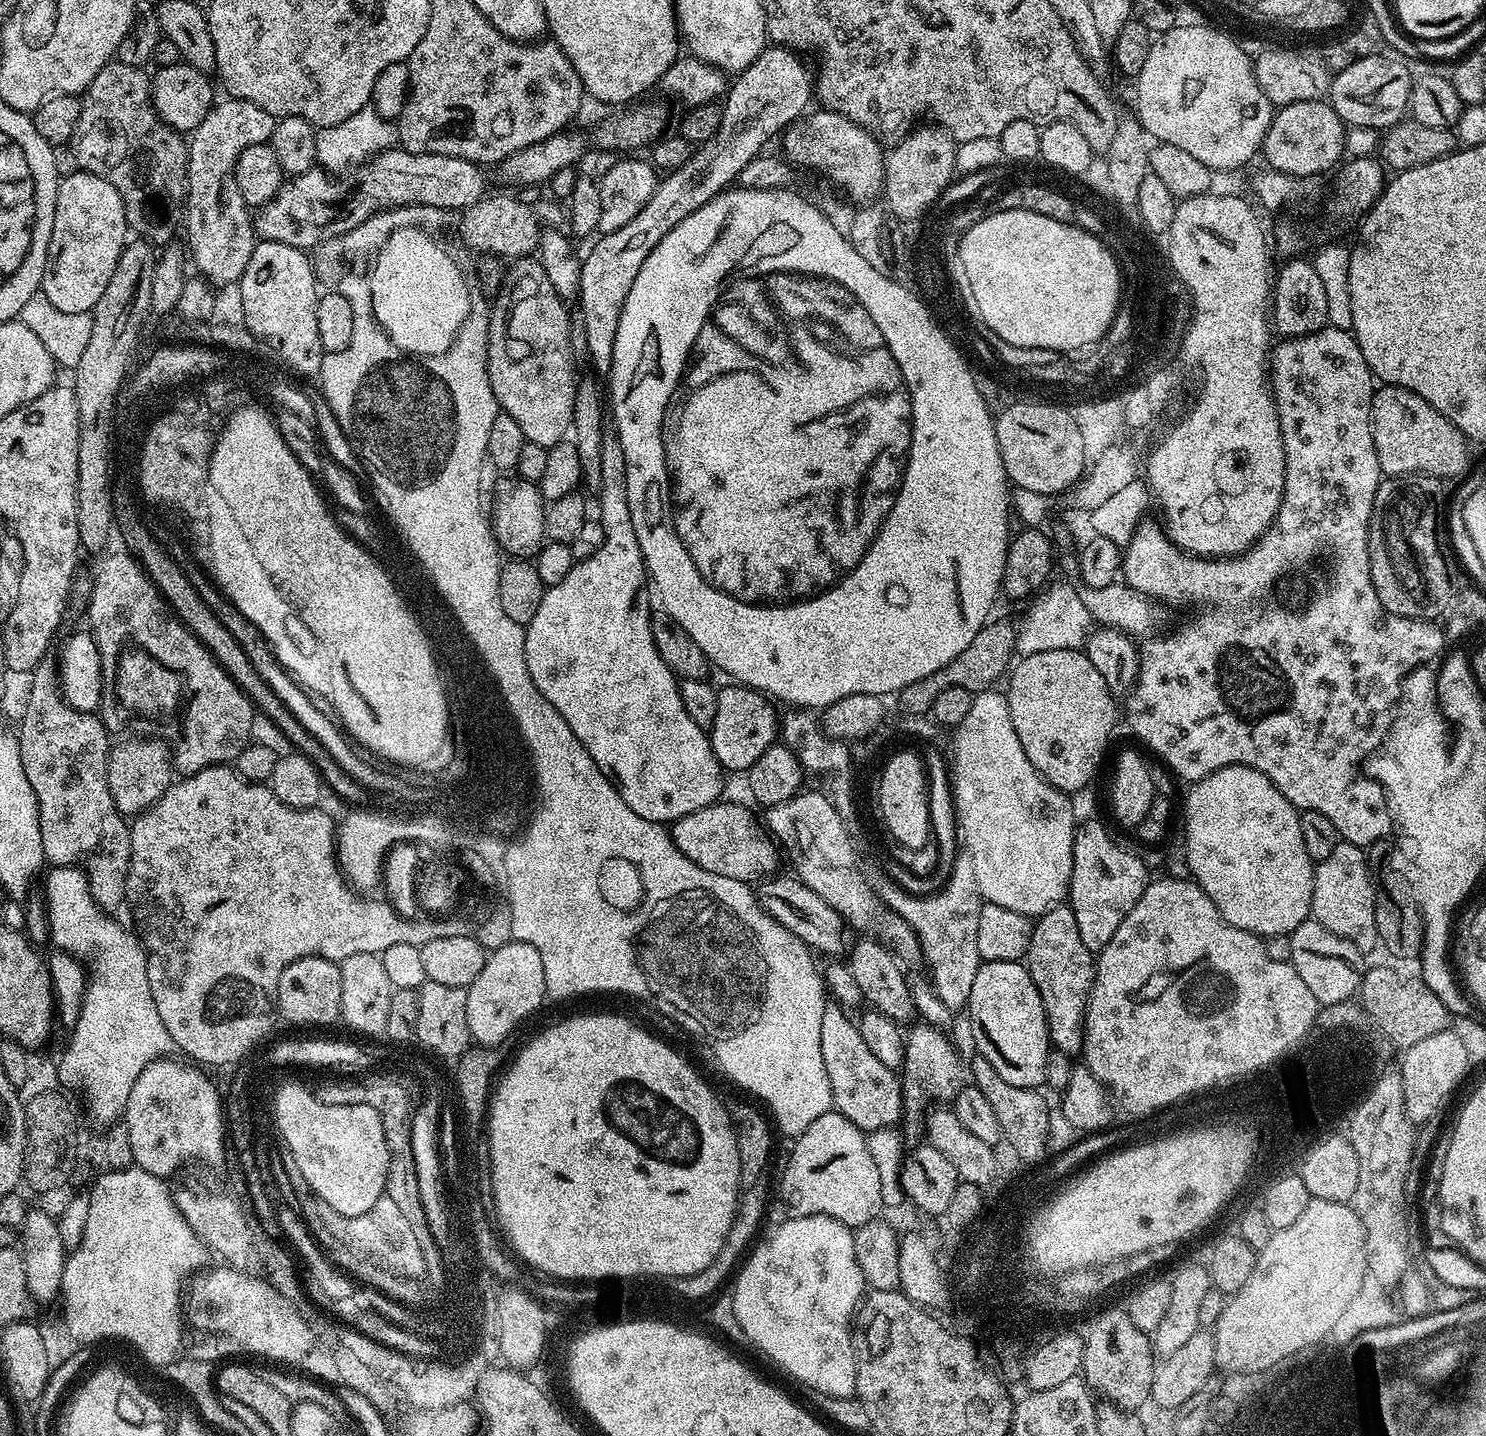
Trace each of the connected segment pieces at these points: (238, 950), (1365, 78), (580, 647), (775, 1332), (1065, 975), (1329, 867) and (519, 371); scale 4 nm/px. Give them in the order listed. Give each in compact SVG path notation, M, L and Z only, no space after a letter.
M216 764L212 768L198 770L193 776L177 779L154 806L131 821L130 870L124 891L126 908L132 911L136 919L135 931L139 933L138 939L148 955L146 978L150 982L150 998L154 998L154 1006L158 1006L162 1026L166 1026L173 1045L181 1048L189 1061L200 1066L213 1064L216 1068L224 1069L239 1065L245 1059L243 1056L271 1030L278 978L282 978L282 970L286 970L290 962L298 962L298 958L321 956L339 962L350 958L350 954L379 954L386 950L386 946L394 946L398 942L422 945L434 942L434 938L459 936L459 924L403 924L388 902L379 904L376 900L359 900L360 896L350 887L337 863L337 821L332 821L322 809L320 806L301 809L286 806L272 793L267 783L244 780L235 767Z
M1373 54L1368 57L1358 58L1350 63L1350 66L1346 66L1345 69L1331 77L1330 103L1332 109L1340 115L1345 125L1387 130L1393 124L1401 123L1405 119L1414 76L1413 73L1408 73L1409 65L1403 59L1397 58L1392 54L1387 55Z
M605 431L602 438L602 482L598 493L600 499L600 512L598 519L605 527L605 541L594 554L590 554L584 560L577 560L566 578L556 585L549 587L542 598L542 606L538 606L538 614L534 614L532 621L526 626L524 634L524 653L526 654L526 666L535 684L540 684L542 694L562 718L566 718L566 726L574 730L578 742L588 751L598 770L606 774L606 778L622 794L622 802L634 810L642 818L646 818L655 824L671 825L673 822L694 814L694 810L702 810L706 806L717 803L721 799L720 791L724 788L725 773L722 771L718 758L712 749L712 741L709 733L686 714L686 706L682 706L682 694L676 675L662 662L662 654L658 654L658 646L654 646L654 634L650 634L652 625L652 612L648 608L648 596L644 593L646 588L646 569L644 566L644 555L638 546L638 534L634 534L634 522L630 518L630 502L626 498L626 450L622 450L622 442L616 431Z
M792 1216L782 1226L771 1229L769 1240L764 1240L760 1245L747 1253L746 1259L739 1265L735 1273L734 1281L736 1285L730 1288L733 1296L733 1314L735 1316L735 1327L740 1327L744 1331L744 1336L756 1348L761 1348L778 1367L784 1372L789 1372L800 1384L805 1384L808 1388L820 1392L821 1397L855 1397L856 1396L856 1362L854 1359L854 1349L852 1346L852 1333L854 1331L854 1317L860 1301L866 1292L864 1275L856 1261L854 1254L853 1229L846 1227L842 1222L838 1222L829 1216Z
M1061 902L1054 905L1033 923L1026 967L1034 986L1038 986L1038 994L1042 998L1051 1047L1068 1057L1079 1057L1084 1051L1084 1015L1094 982L1096 961L1093 952L1086 950L1086 945L1082 943L1078 931L1078 921L1074 919L1074 910L1067 903Z
M1341 843L1334 846L1330 858L1319 861L1312 873L1311 919L1317 920L1330 934L1346 938L1358 950L1371 954L1378 948L1380 935L1376 925L1376 887L1368 869L1365 849L1359 844Z
M520 258L515 261L513 268L507 269L502 291L495 297L494 303L491 305L491 316L489 318L488 332L488 377L490 378L490 386L496 395L496 401L500 404L500 411L505 412L510 418L514 418L514 422L518 422L518 426L522 429L525 441L530 444L537 444L543 448L549 449L555 444L561 443L569 435L572 426L572 415L574 414L574 398L576 397L576 386L578 383L578 371L572 362L571 346L570 346L570 313L568 314L566 304L560 299L555 292L554 286L551 285L550 278L543 268L539 259L536 258Z

